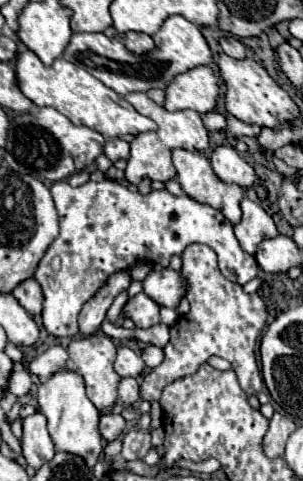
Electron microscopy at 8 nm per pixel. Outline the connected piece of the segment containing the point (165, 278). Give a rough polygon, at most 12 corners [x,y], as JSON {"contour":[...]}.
{"contour":[[151,271],[141,285],[157,305],[175,309],[185,295],[181,275]]}

